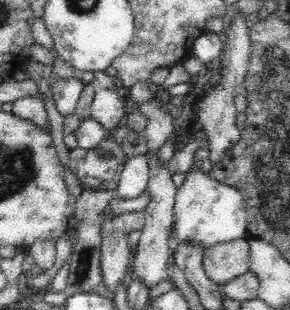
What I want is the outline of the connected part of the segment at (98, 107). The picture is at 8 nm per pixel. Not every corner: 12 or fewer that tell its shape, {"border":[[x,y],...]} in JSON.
{"border":[[95,88],[90,117],[109,132],[126,119],[126,101]]}

